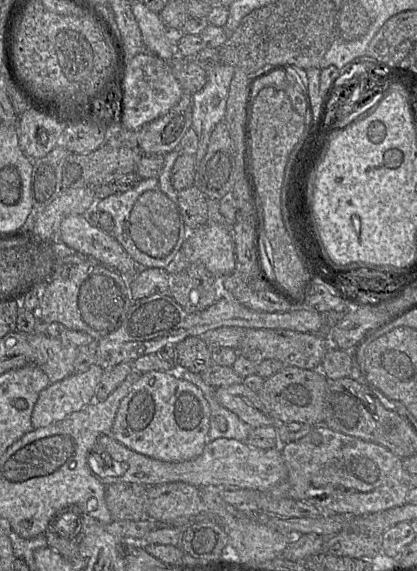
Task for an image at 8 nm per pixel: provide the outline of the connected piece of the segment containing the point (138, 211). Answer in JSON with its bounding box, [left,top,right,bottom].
[93,149,187,270]

